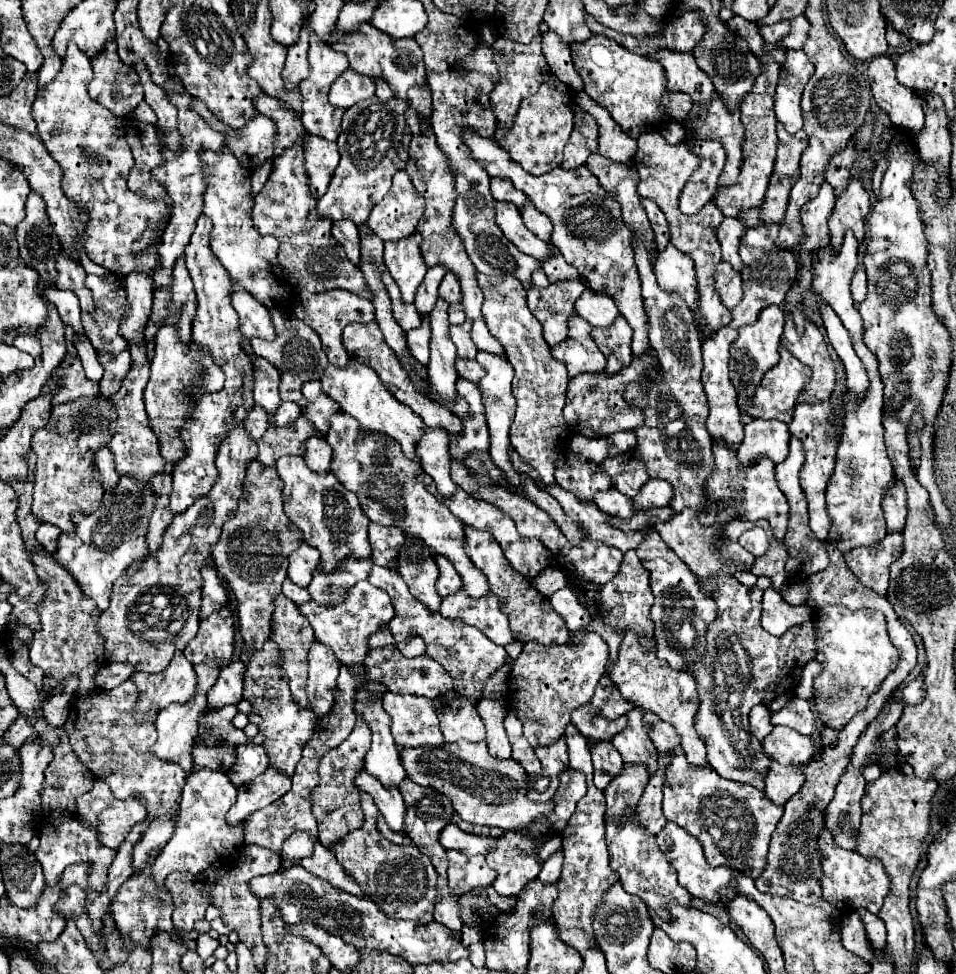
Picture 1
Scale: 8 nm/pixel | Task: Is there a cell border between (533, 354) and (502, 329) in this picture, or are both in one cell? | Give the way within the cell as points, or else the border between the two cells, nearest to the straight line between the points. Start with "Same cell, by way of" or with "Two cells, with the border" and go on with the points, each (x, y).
Same cell, by way of (519, 341)

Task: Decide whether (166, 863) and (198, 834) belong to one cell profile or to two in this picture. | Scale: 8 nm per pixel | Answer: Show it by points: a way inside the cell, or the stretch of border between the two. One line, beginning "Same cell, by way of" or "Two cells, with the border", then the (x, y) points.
Same cell, by way of (180, 846)

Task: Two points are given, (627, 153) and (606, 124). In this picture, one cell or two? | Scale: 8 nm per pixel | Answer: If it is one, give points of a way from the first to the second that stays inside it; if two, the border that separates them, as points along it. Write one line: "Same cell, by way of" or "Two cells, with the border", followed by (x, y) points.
Same cell, by way of (611, 135)

